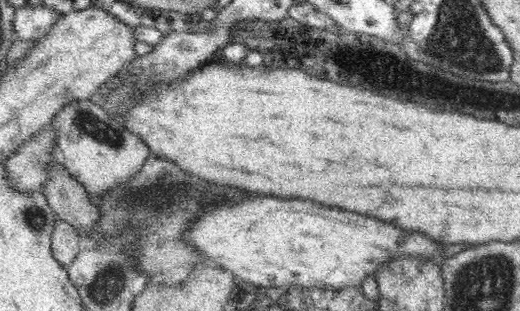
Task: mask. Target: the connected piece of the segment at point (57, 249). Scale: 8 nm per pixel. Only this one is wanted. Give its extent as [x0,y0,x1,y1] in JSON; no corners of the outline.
[51,220,81,268]

